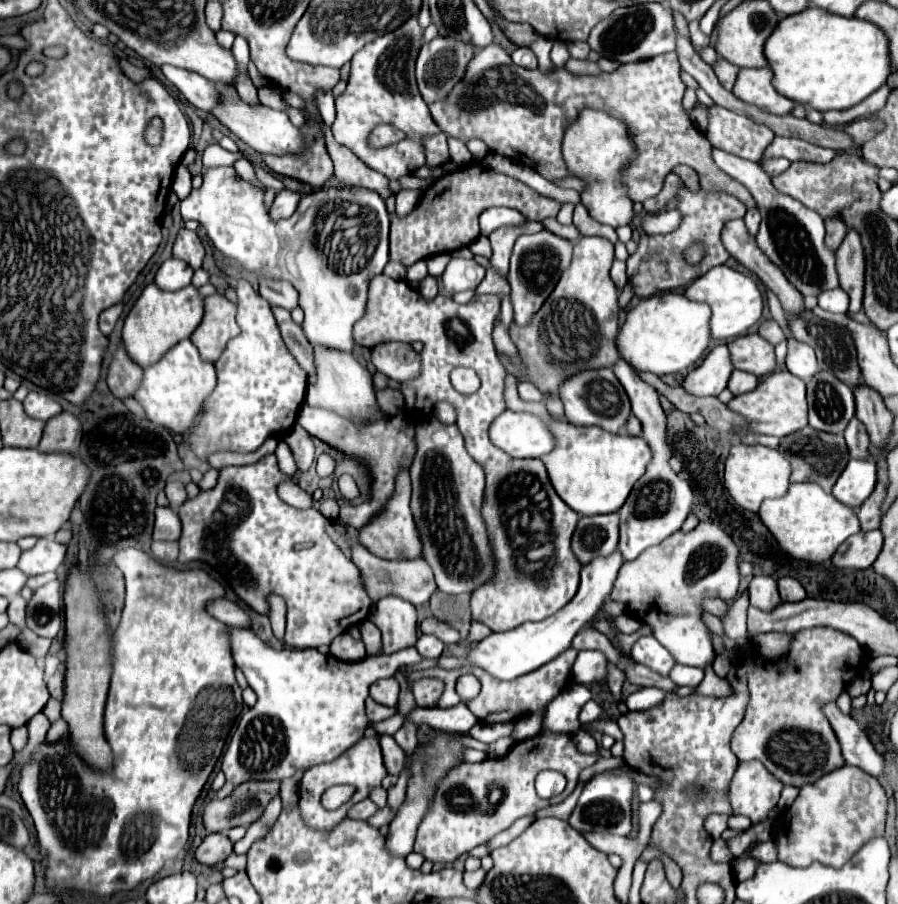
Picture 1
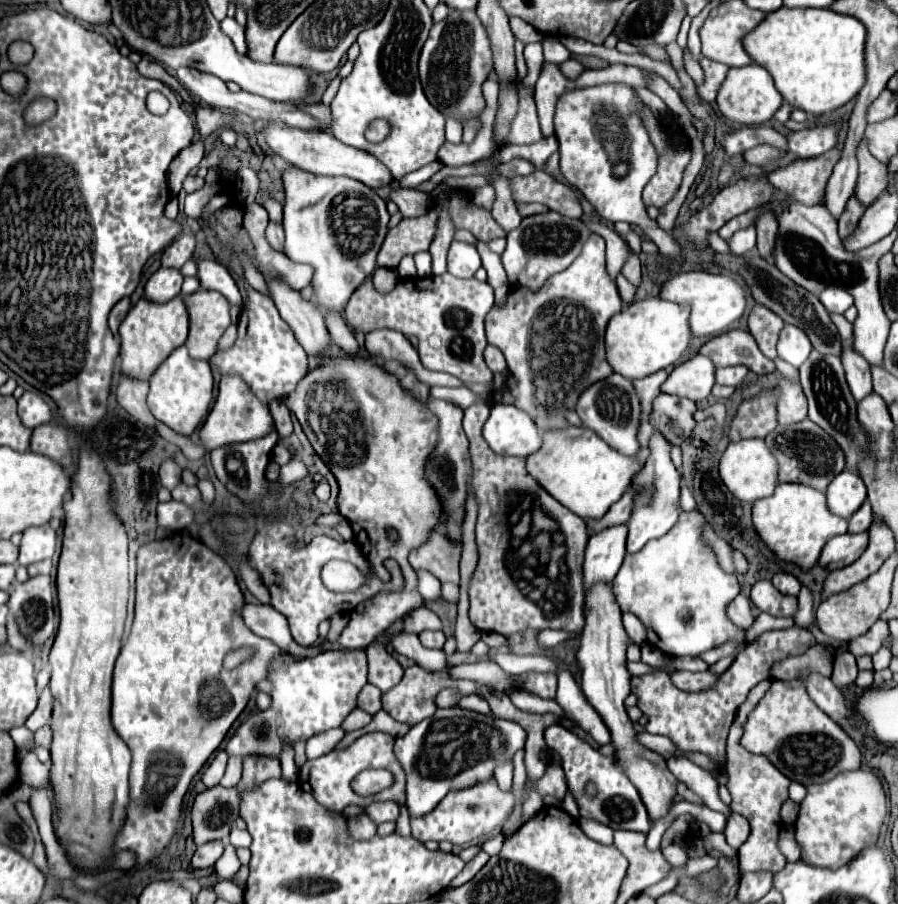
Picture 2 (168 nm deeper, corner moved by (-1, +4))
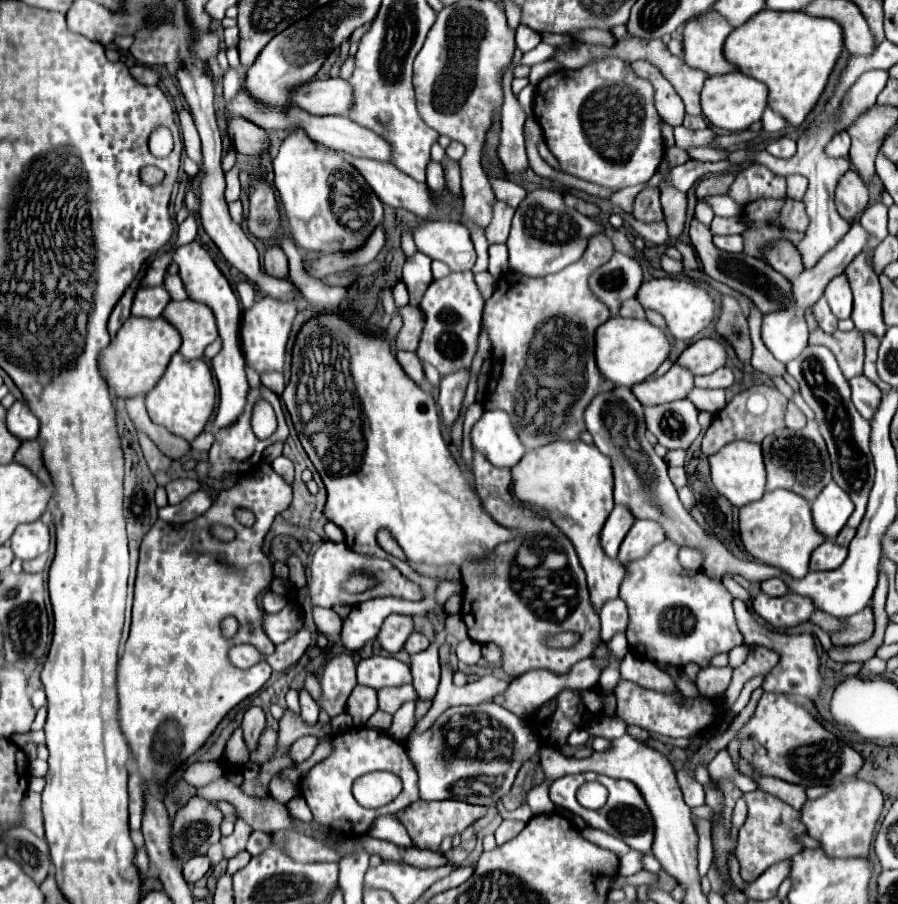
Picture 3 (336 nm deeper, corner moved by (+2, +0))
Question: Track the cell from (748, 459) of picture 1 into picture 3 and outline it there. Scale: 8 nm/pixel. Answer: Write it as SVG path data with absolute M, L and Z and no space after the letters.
M734 440L726 444L720 452L712 454L708 458L710 462L710 478L718 494L722 494L732 506L746 506L750 502L756 502L764 494L766 484L766 470L762 462L762 450L760 444L746 442L746 440Z

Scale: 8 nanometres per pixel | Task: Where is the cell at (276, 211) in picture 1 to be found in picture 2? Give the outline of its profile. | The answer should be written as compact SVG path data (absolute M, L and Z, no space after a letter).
M269 222L267 226L267 240L269 244L275 248L275 250L283 250L283 242L285 242L285 236L283 236L283 224L281 222Z

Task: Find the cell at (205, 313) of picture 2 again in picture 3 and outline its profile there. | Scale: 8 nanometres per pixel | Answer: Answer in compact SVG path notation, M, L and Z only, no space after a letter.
M194 300L168 302L162 314L182 336L180 354L186 360L202 358L204 348L218 338L218 328L214 322L214 314L206 304L198 304Z

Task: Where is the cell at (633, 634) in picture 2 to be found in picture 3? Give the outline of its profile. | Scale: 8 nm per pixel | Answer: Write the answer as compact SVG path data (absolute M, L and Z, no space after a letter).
M622 598L606 600L600 608L600 622L602 622L602 640L608 642L616 632L624 632L628 626L628 612Z

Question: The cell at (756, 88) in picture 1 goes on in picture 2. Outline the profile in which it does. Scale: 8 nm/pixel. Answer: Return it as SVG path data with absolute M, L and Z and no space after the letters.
M749 64L743 68L731 68L723 86L719 88L717 104L723 116L727 116L733 122L747 124L747 126L757 126L773 118L773 114L781 108L783 96L777 92L771 74L759 66L759 64Z

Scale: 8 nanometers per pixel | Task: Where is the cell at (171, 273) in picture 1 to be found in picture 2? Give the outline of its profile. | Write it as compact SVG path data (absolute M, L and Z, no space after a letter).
M159 268L145 284L145 298L153 302L167 302L181 294L183 274L177 268Z

